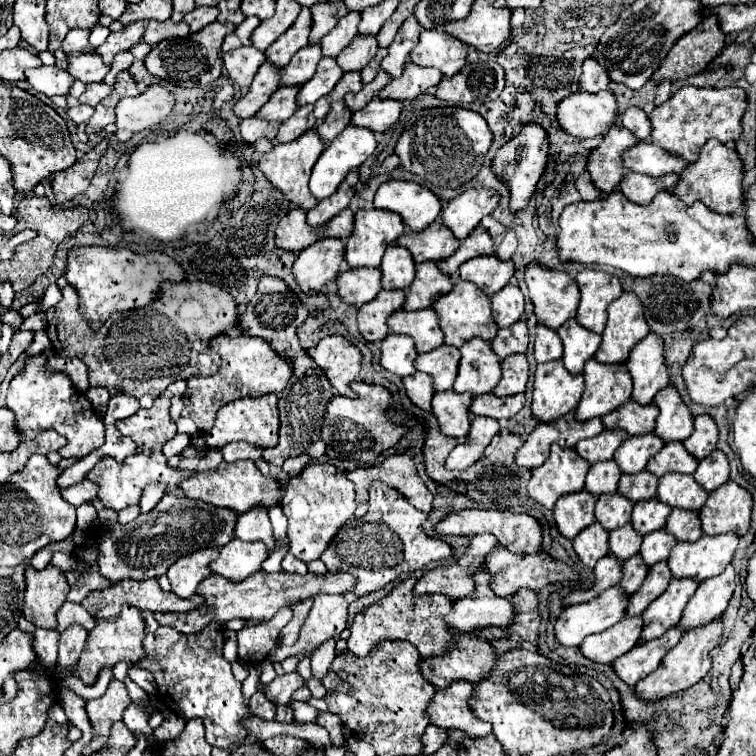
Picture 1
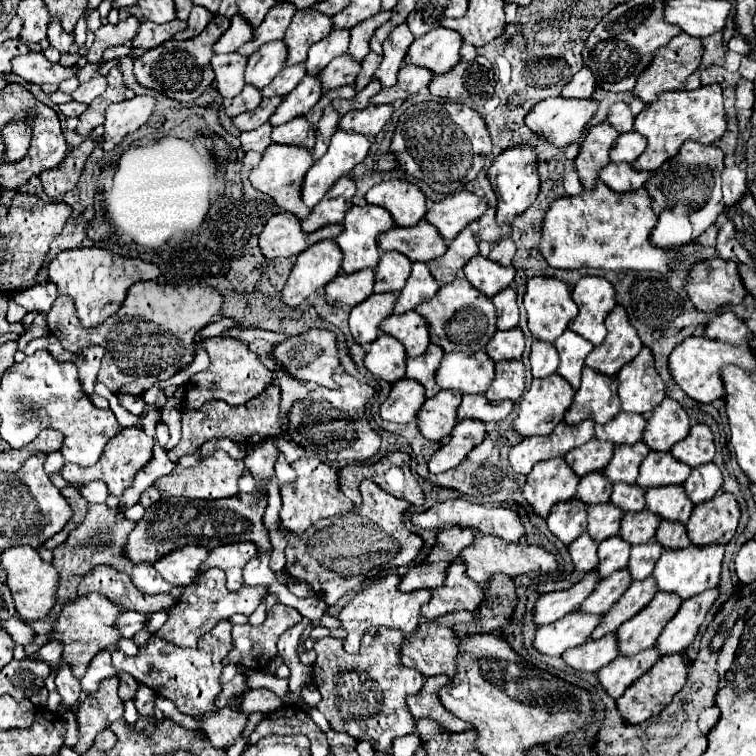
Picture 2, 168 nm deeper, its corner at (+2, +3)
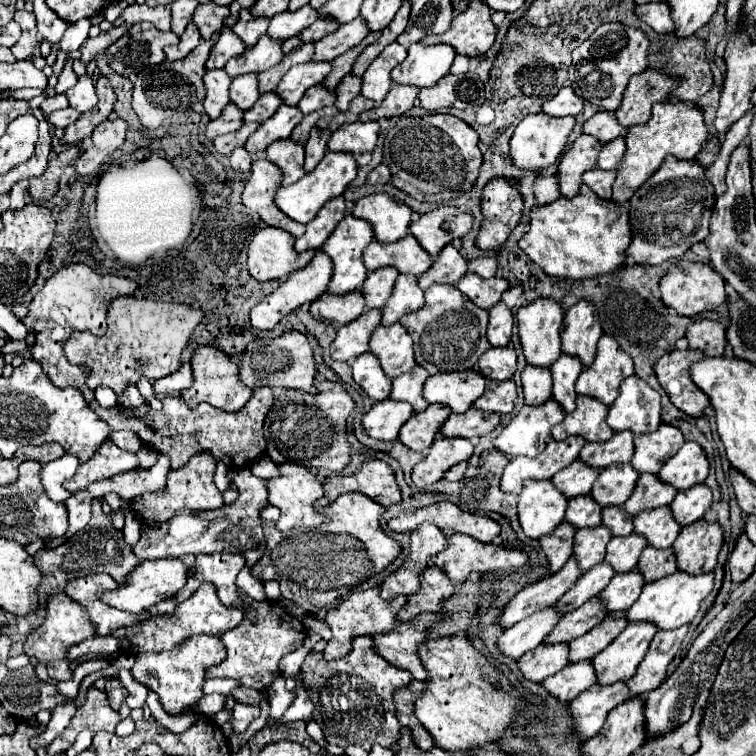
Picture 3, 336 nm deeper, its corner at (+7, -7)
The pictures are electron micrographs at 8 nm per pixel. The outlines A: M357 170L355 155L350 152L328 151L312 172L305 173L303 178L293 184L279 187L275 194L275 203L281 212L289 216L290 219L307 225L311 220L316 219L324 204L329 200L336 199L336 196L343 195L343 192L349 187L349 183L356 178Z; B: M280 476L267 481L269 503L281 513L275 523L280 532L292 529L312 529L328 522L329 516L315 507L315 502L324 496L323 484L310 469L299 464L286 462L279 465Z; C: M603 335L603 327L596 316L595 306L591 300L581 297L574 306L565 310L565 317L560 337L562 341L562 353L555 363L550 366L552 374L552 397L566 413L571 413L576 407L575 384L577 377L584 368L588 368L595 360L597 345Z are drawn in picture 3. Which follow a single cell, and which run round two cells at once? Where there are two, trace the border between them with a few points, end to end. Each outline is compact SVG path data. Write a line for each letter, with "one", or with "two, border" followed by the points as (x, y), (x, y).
A: one
B: one
C: two, border (562, 352), (564, 351), (577, 357), (584, 367)

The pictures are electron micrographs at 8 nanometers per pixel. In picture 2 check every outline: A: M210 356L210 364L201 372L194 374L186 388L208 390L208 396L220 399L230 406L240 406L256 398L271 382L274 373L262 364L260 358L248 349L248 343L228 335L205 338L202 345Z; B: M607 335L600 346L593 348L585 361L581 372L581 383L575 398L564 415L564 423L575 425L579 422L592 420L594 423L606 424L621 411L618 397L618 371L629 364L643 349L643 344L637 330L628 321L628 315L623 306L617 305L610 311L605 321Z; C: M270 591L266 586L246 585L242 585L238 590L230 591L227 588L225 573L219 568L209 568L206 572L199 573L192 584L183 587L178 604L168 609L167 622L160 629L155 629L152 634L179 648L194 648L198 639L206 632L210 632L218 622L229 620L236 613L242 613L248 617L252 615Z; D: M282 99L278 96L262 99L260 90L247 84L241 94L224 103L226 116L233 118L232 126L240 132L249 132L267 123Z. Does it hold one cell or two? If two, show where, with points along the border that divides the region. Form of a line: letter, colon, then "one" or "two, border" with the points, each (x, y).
A: one
B: two, border (585, 367), (587, 366), (597, 373), (614, 377)
C: one
D: two, border (262, 99), (253, 109), (239, 113), (233, 118)

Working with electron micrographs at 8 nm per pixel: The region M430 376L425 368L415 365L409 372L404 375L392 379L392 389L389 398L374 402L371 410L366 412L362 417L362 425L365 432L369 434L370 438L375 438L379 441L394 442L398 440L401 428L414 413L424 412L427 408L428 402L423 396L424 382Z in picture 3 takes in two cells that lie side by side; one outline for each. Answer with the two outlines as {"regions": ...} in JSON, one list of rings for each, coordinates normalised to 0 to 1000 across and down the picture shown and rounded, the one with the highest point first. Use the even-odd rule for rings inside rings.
{"regions":[[[[549,483],[541,492],[519,501],[519,515],[515,526],[537,532],[546,537],[548,546],[561,545],[566,532],[560,524],[561,505],[569,497],[562,487]]],[[[517,526],[495,533],[491,542],[479,552],[480,567],[489,579],[501,583],[526,582],[533,561],[548,548],[546,537],[537,532],[517,529]]]]}

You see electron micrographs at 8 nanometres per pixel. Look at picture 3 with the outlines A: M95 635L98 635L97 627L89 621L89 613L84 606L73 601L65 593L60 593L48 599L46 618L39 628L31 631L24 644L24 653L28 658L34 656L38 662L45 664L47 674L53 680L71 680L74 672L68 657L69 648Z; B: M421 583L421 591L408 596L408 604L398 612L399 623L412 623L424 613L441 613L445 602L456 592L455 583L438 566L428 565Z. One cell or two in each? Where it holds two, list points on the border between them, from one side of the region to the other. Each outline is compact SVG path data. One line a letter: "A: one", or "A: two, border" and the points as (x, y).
A: one
B: one

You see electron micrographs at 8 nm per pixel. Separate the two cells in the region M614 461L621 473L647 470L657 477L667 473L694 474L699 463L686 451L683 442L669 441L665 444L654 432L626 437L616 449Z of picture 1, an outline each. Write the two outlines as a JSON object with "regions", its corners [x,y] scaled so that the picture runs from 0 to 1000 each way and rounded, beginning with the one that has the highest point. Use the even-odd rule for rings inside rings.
{"regions":[[[[865,571],[852,577],[832,577],[825,581],[812,599],[812,610],[821,626],[844,626],[851,623],[861,604],[876,595],[880,585]]],[[[885,583],[874,597],[861,604],[853,622],[869,631],[882,626],[918,627],[923,612],[925,608],[907,597],[903,585]]]]}

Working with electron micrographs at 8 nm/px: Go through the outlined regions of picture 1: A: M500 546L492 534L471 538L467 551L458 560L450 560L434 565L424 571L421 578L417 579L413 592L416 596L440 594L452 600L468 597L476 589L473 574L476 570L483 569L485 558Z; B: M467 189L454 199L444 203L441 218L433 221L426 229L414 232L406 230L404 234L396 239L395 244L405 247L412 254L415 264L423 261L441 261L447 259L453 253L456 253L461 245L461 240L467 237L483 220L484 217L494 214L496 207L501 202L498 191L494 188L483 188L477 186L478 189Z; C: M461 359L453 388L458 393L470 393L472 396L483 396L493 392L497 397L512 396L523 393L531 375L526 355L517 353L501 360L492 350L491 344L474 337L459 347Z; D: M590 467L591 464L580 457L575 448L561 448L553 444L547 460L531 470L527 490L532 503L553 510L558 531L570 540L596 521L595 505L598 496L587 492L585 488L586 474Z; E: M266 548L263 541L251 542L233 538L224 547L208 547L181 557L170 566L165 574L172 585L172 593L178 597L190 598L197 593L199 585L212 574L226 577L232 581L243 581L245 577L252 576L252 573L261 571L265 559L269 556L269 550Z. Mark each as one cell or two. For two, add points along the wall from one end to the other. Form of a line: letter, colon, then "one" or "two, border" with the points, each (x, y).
A: one
B: two, border (441, 218), (442, 222), (460, 240)
C: two, border (501, 360), (500, 378), (493, 391)
D: two, border (584, 488), (582, 487), (575, 492), (561, 496), (555, 502), (553, 509)
E: two, border (220, 548), (217, 556), (209, 564), (212, 573)

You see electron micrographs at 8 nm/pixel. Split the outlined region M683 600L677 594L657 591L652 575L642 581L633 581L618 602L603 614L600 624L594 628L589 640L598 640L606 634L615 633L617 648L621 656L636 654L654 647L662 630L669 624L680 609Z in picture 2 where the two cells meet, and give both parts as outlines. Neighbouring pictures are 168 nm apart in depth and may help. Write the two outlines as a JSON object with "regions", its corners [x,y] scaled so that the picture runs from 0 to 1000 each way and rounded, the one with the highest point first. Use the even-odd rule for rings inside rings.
{"regions":[[[[862,761],[849,769],[837,769],[817,796],[798,812],[794,825],[786,831],[779,847],[791,847],[802,839],[813,837],[828,820],[843,815],[866,786],[869,786],[869,776]]],[[[869,782],[865,791],[843,815],[828,820],[815,833],[816,857],[821,868],[841,865],[865,856],[876,833],[899,806],[903,794],[896,786]]]]}

